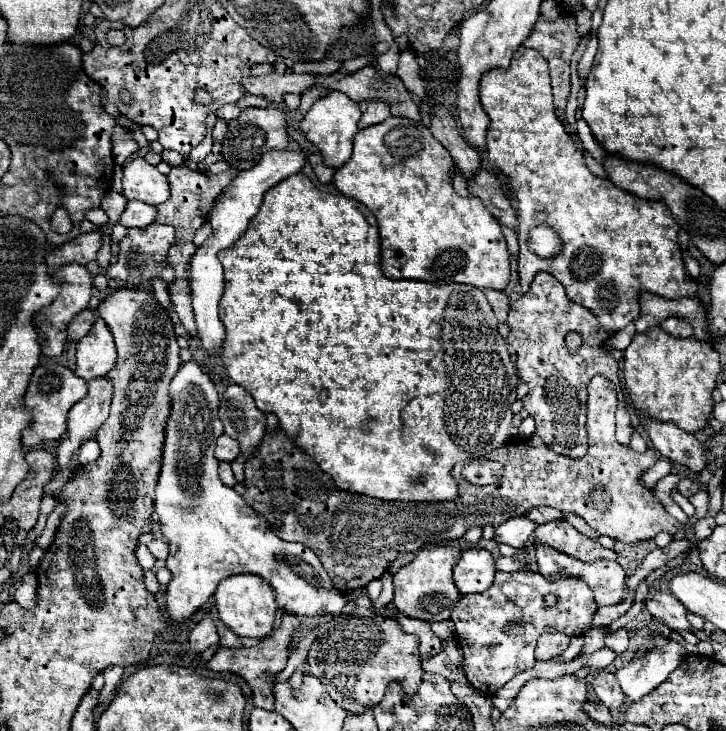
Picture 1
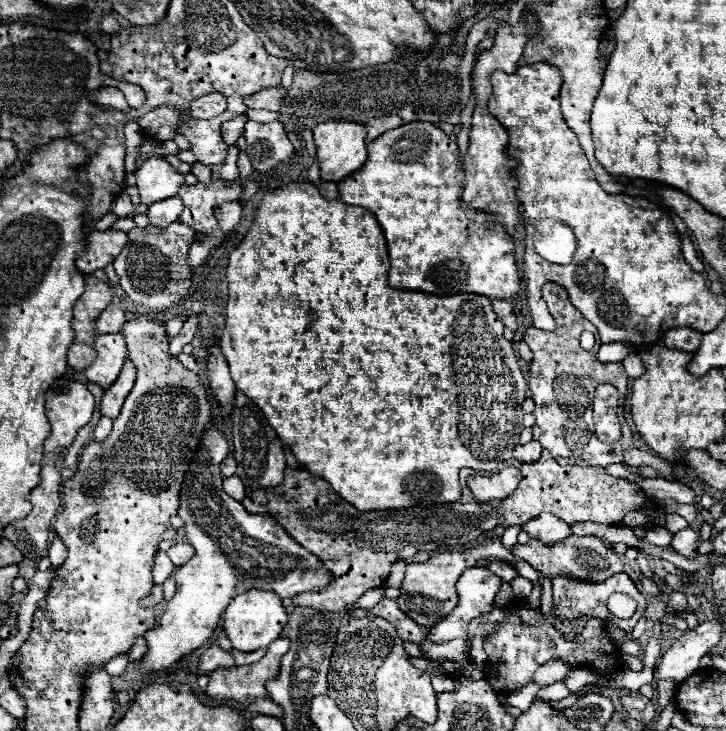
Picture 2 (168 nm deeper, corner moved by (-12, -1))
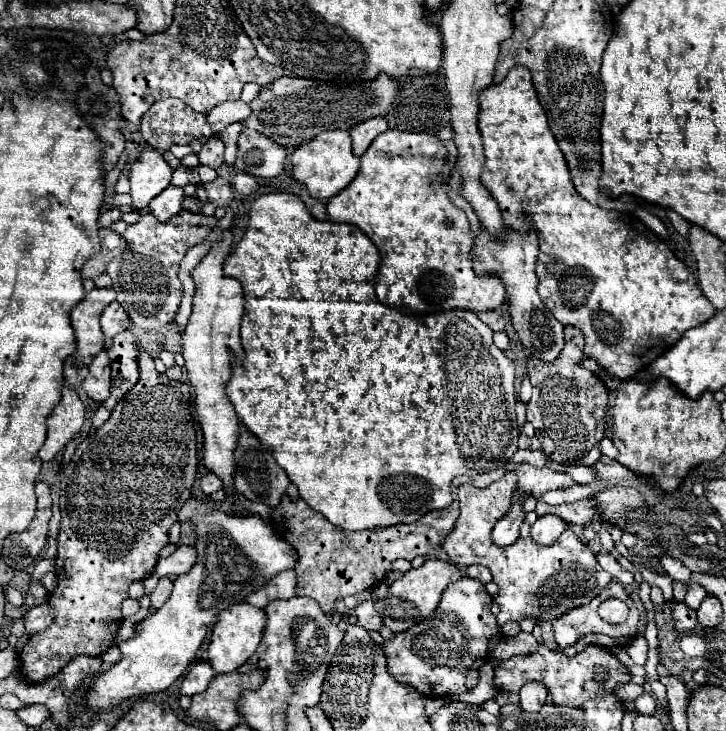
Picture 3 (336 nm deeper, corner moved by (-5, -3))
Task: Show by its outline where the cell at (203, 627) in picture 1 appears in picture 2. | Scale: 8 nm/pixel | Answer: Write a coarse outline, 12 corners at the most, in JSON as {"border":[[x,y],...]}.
{"border":[[216,643],[208,647],[198,663],[196,675],[234,665],[234,657]]}

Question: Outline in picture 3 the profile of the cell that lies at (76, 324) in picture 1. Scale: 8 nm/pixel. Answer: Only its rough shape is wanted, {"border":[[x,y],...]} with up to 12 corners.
{"border":[[113,301],[101,313],[107,341],[129,327],[123,307]]}

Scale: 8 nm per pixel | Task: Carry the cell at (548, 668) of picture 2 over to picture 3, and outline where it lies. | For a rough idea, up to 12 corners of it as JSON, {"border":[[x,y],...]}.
{"border":[[525,683],[519,691],[521,709],[529,713],[545,705],[543,683]]}

